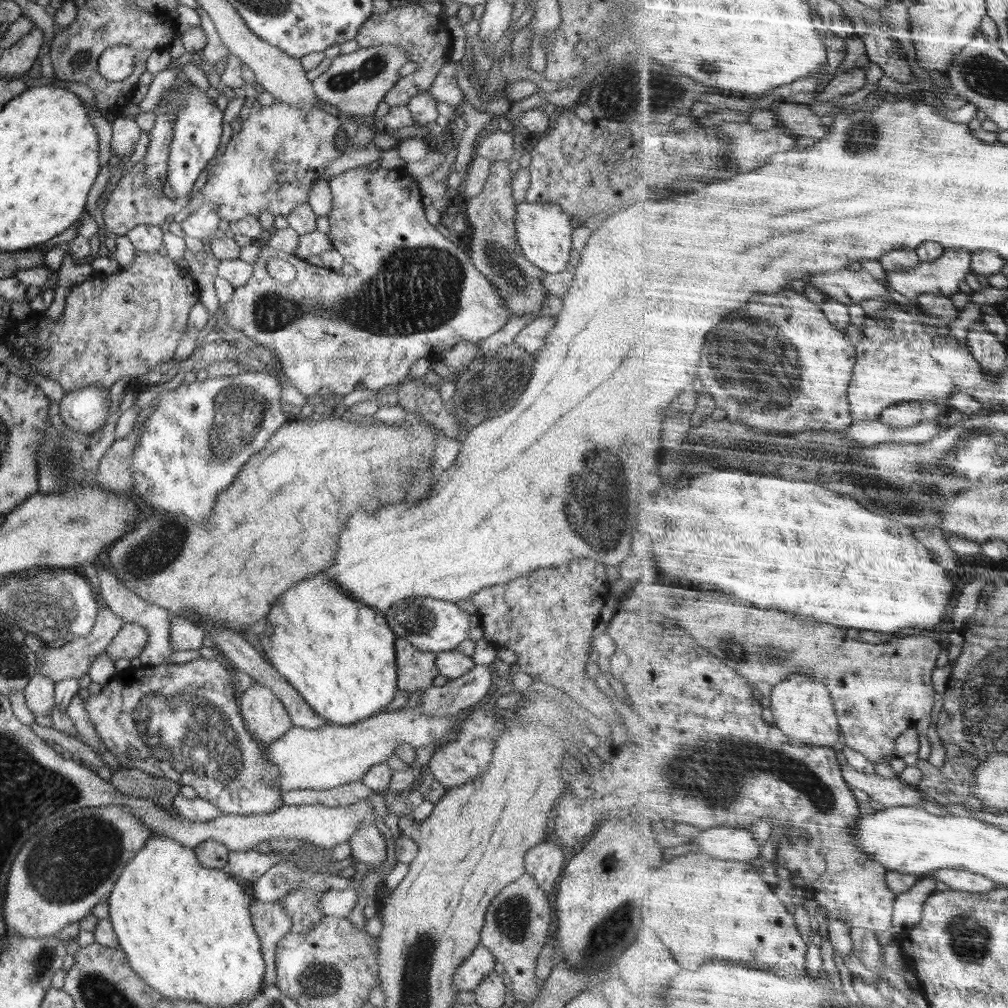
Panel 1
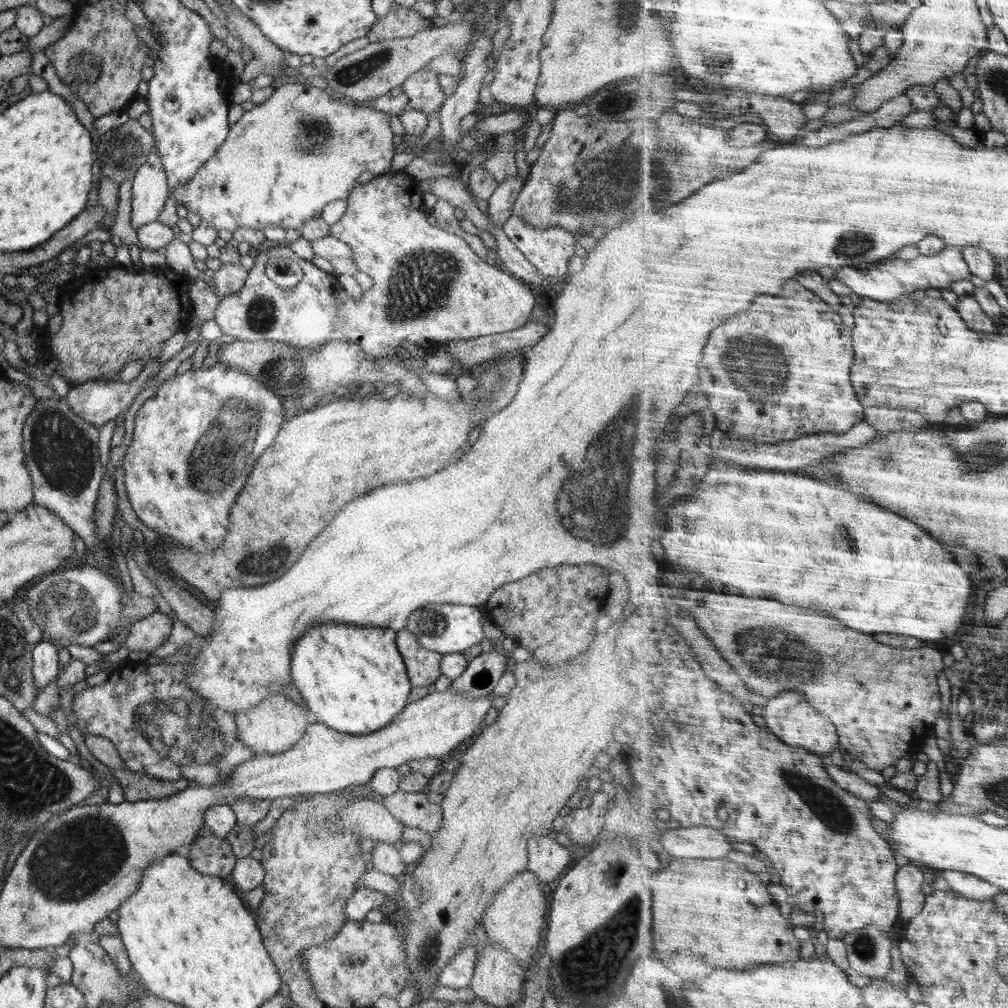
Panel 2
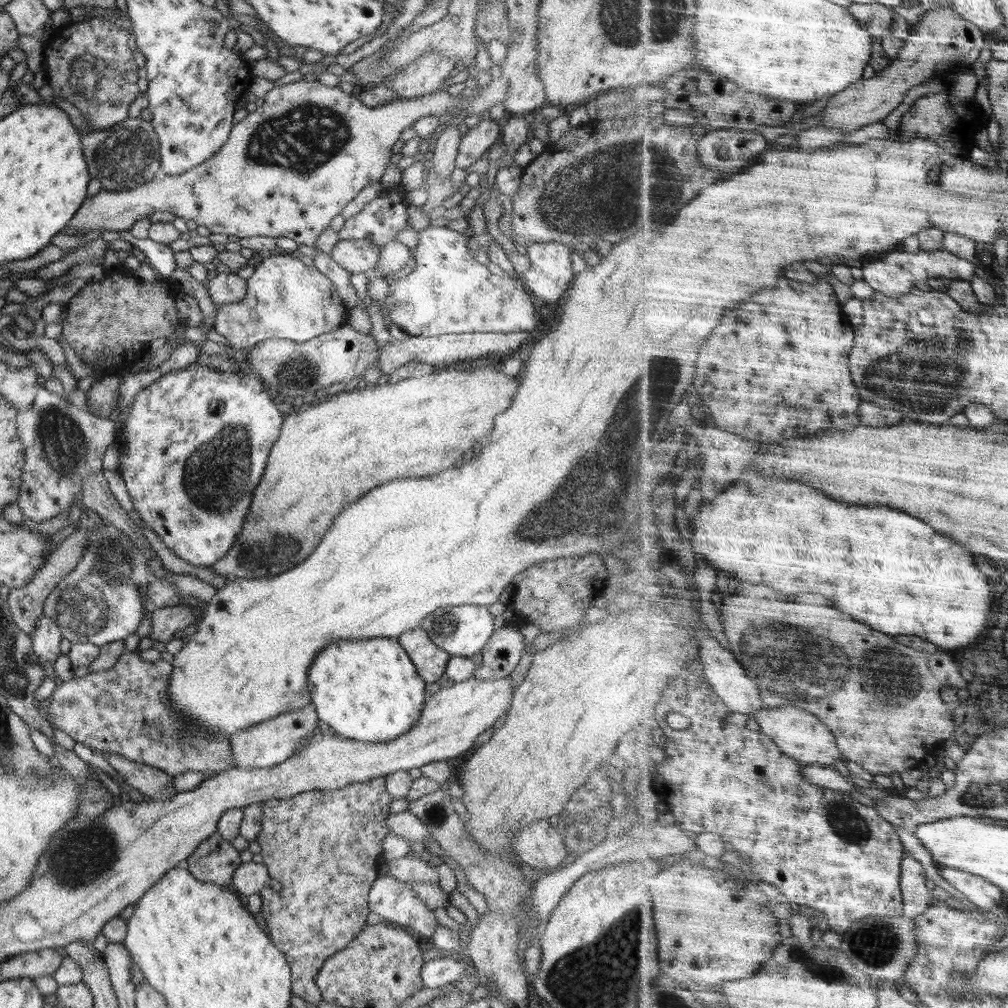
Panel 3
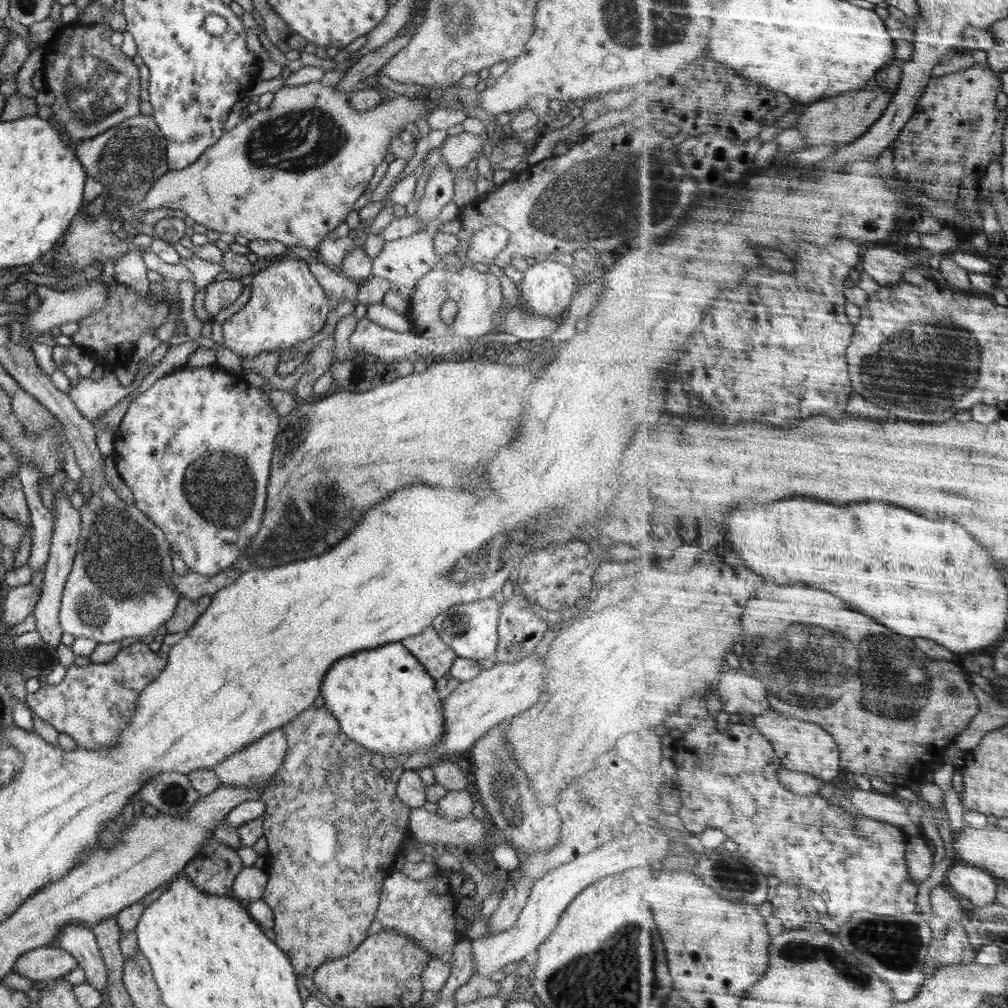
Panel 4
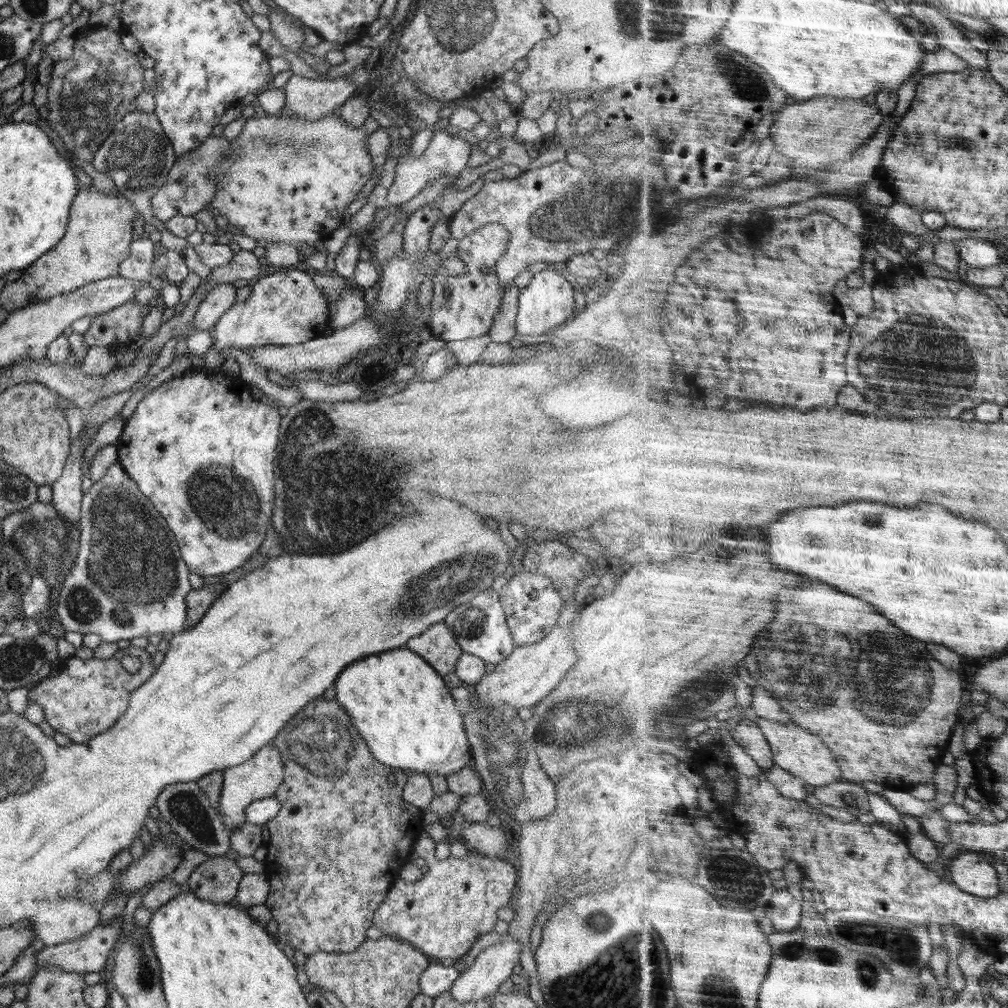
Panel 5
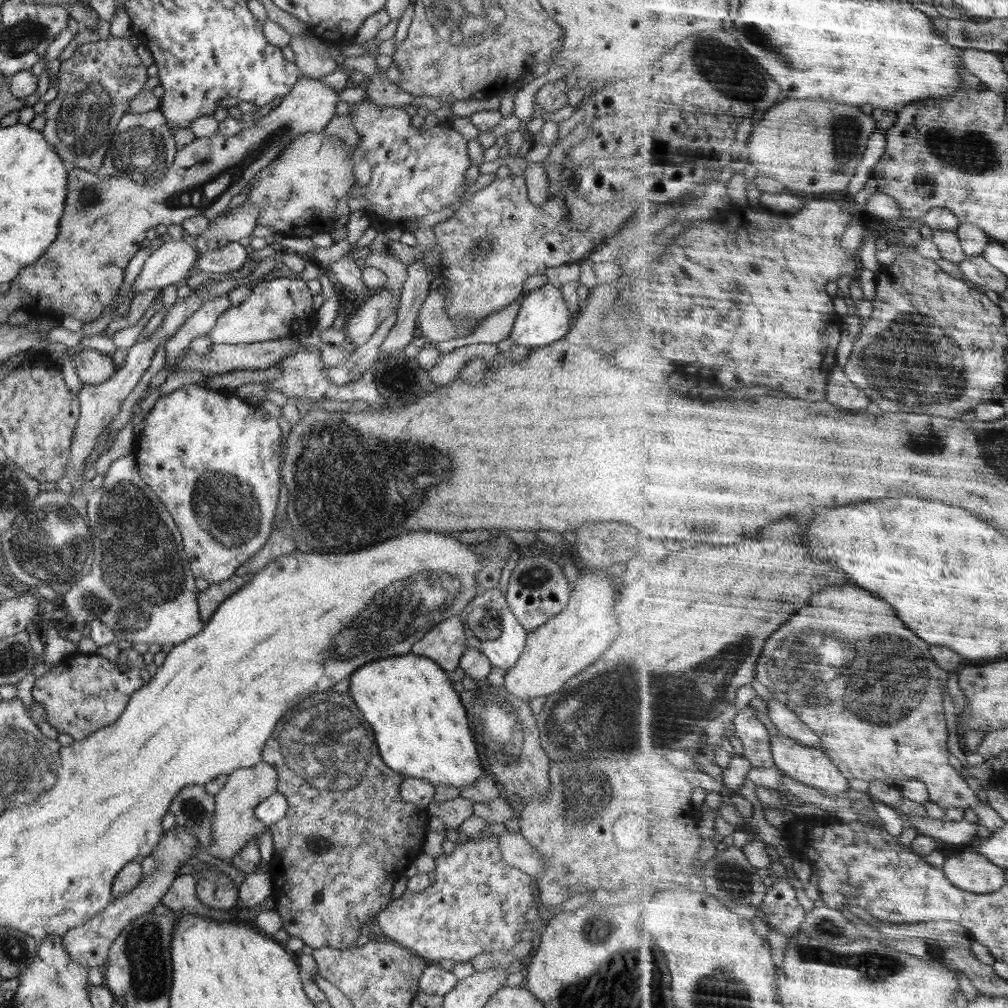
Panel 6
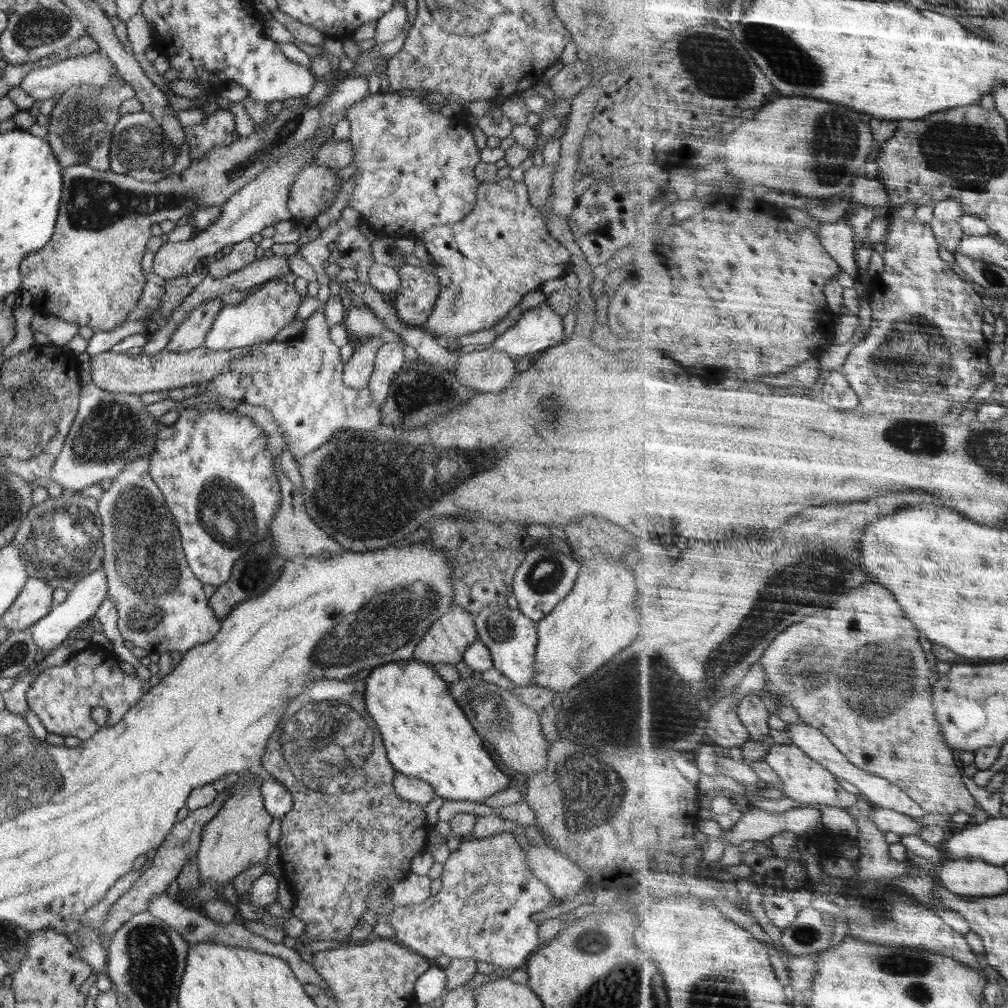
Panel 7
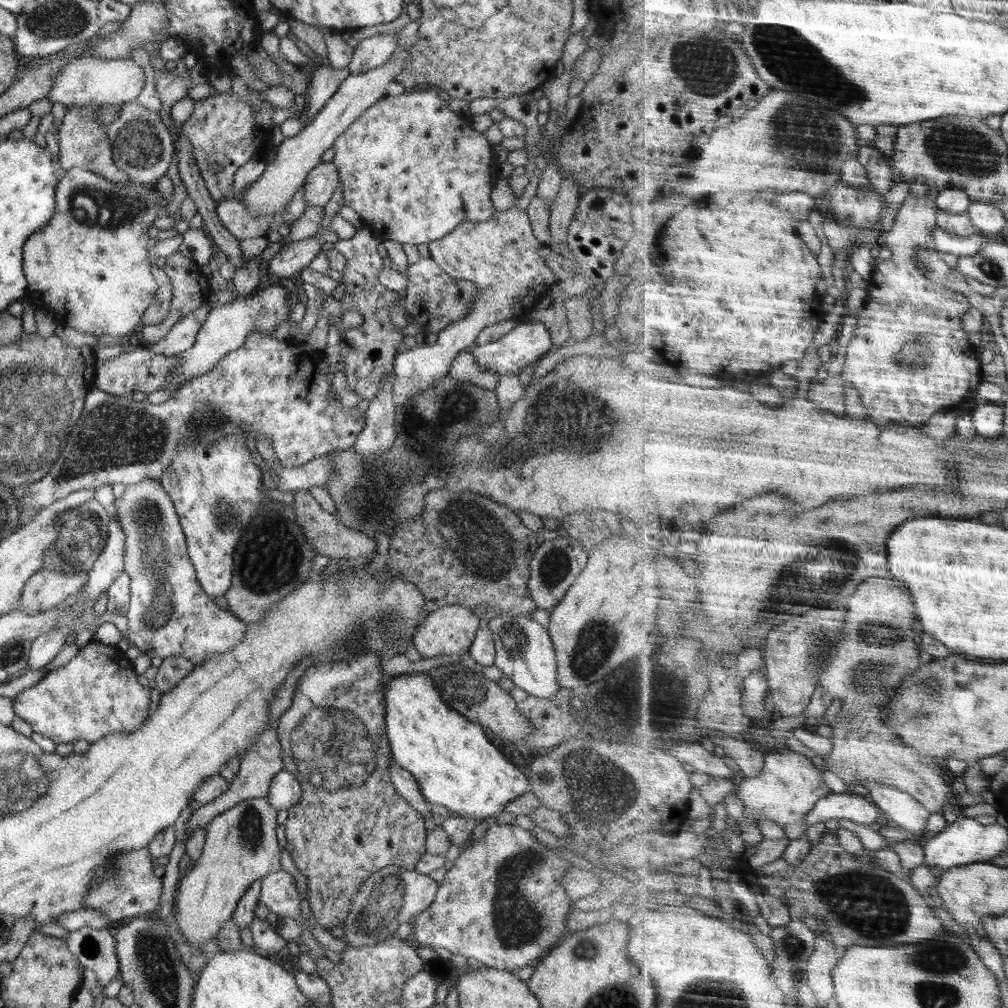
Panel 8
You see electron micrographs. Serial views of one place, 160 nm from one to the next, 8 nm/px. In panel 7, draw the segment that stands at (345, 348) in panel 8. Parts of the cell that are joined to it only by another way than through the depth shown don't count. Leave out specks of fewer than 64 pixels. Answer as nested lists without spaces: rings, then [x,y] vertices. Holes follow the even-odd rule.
[[[345,227],[338,238],[343,255],[348,255],[357,262],[355,272],[357,280],[369,284],[369,268],[375,263],[371,257],[371,242],[356,227]]]

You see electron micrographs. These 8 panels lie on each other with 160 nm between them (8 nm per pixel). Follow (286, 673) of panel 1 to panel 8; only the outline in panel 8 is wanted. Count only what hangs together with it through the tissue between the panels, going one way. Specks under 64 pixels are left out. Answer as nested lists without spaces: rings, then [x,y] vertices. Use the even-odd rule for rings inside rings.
[[[411,672],[404,673],[403,675],[386,676],[383,680],[384,694],[386,700],[386,715],[385,715],[385,727],[386,736],[390,743],[391,760],[398,766],[401,766],[404,770],[414,775],[418,786],[420,787],[421,793],[424,798],[431,804],[439,804],[445,806],[454,815],[462,815],[463,817],[470,817],[477,822],[477,826],[480,823],[491,823],[493,822],[494,814],[502,812],[504,805],[516,797],[531,790],[529,785],[529,779],[516,767],[508,758],[500,752],[496,746],[486,737],[482,726],[478,723],[470,722],[470,719],[462,716],[457,711],[454,711],[448,704],[446,704],[437,689],[435,682],[423,672]]]

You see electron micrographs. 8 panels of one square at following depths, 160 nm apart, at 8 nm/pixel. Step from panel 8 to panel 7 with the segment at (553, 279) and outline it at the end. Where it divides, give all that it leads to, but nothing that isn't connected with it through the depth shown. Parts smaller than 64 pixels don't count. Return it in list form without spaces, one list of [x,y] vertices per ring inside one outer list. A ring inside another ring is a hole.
[[[507,177],[495,183],[482,181],[477,188],[476,204],[474,205],[473,211],[462,218],[462,221],[454,224],[432,226],[432,228],[426,230],[420,238],[424,241],[426,250],[431,254],[430,262],[432,262],[435,269],[435,275],[439,278],[441,289],[435,302],[434,310],[426,319],[424,329],[436,335],[442,335],[443,338],[448,340],[464,336],[465,334],[472,334],[482,329],[492,328],[493,324],[496,324],[502,317],[505,317],[510,312],[510,309],[513,309],[524,296],[533,290],[540,289],[541,284],[545,280],[564,277],[571,266],[571,254],[565,245],[562,245],[559,241],[552,240],[552,236],[548,234],[547,226],[543,220],[544,215],[542,212],[530,204],[527,186],[524,184],[524,181],[517,182]]]

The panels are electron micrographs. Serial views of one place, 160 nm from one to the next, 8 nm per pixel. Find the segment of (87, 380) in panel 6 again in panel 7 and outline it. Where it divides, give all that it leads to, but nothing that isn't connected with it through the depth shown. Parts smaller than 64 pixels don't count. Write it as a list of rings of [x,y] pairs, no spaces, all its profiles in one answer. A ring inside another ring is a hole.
[[[199,346],[183,353],[170,352],[164,349],[154,355],[140,353],[130,357],[126,353],[110,350],[88,357],[88,373],[90,380],[104,390],[142,395],[144,392],[170,391],[188,385],[206,383],[226,371],[235,358],[242,358],[248,351],[247,347],[215,351]]]

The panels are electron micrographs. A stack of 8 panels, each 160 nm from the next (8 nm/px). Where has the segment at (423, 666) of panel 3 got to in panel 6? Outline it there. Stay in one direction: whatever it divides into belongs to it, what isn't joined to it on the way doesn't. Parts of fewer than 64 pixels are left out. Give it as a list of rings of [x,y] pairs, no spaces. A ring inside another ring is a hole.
[[[456,615],[435,624],[412,645],[411,653],[433,660],[442,670],[453,671],[467,648],[464,625]]]

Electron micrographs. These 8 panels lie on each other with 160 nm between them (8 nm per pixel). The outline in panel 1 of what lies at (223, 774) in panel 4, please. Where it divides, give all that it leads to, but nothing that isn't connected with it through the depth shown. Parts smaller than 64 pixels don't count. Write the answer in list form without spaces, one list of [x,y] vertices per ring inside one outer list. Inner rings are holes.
[[[258,683],[242,691],[239,710],[249,732],[263,746],[277,741],[293,727],[282,702],[269,688]]]

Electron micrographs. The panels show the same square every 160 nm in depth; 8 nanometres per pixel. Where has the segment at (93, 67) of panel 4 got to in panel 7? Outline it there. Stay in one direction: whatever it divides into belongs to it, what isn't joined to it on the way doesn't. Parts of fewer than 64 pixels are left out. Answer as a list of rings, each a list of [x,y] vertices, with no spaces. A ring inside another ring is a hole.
[[[120,78],[104,90],[74,86],[61,94],[49,116],[46,138],[61,166],[86,165],[96,170],[108,171],[111,134],[122,115],[120,105],[134,97],[135,91]]]

